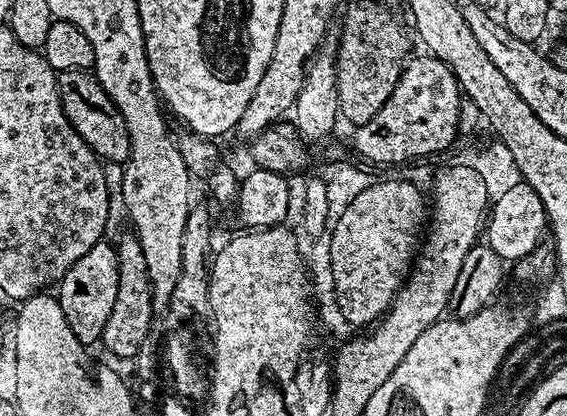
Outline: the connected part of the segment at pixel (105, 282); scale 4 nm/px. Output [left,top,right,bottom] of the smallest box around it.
[57,240,118,344]

